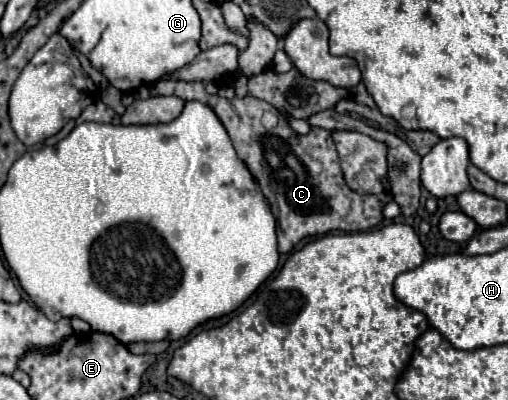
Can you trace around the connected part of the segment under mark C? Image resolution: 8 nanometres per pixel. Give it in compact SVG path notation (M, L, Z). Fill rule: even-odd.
M157 81L149 89L151 97L175 95L183 101L199 101L215 111L227 129L239 159L259 181L279 223L279 253L291 249L305 237L325 235L329 231L367 231L383 221L383 207L393 199L389 191L381 195L359 195L347 187L339 167L331 131L313 127L307 135L295 133L287 119L267 101L257 97L225 99L209 95L201 81Z

